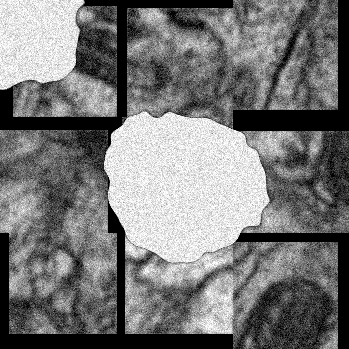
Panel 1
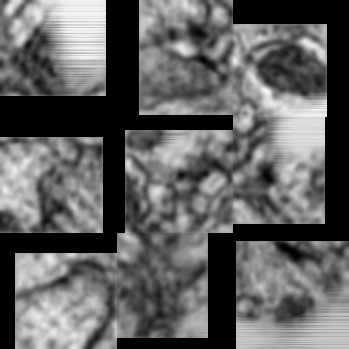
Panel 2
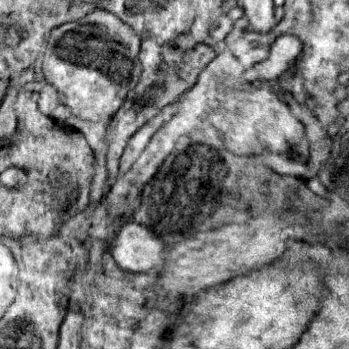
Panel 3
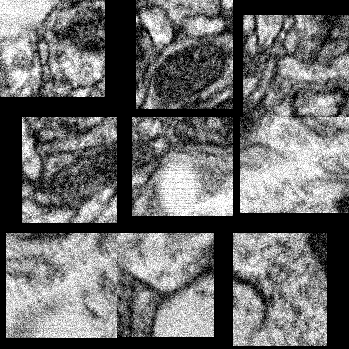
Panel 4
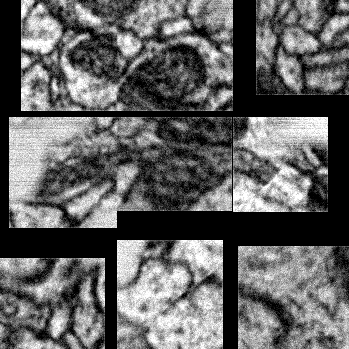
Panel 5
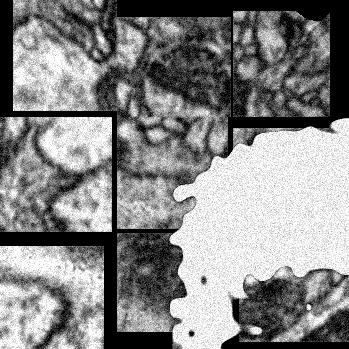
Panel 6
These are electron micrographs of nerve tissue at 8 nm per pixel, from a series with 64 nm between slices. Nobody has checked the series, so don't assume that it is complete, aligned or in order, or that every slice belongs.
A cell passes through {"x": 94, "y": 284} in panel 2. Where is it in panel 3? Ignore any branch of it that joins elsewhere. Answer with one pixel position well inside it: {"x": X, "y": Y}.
{"x": 236, "y": 323}

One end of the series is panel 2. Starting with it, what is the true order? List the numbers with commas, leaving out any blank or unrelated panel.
2, 3, 1, 6, 5, 4

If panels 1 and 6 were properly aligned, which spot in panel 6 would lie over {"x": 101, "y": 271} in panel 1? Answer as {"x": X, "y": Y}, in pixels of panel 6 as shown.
{"x": 316, "y": 57}

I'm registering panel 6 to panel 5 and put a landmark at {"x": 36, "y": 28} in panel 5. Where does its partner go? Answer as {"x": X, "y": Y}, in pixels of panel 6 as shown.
{"x": 125, "y": 31}

